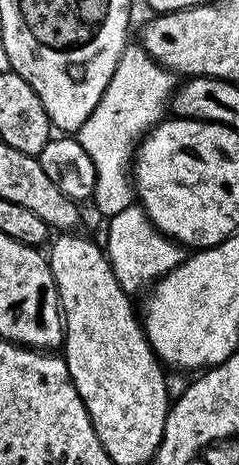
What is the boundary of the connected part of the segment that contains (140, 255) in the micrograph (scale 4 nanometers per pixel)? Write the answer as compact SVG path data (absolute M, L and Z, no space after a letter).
M138 204L128 205L119 214L108 218L107 243L104 242L106 257L111 263L115 279L125 293L136 294L143 285L148 286L168 274L185 260L186 250L177 242L165 237L150 222L144 209Z

